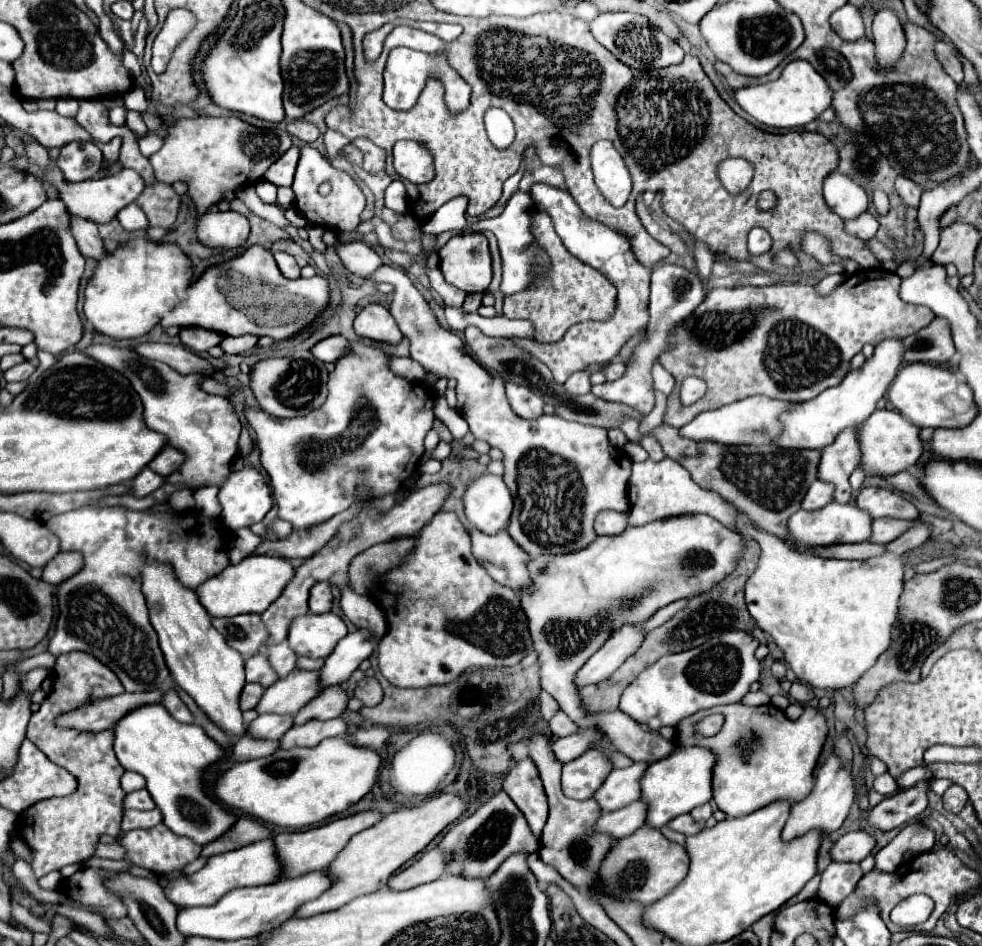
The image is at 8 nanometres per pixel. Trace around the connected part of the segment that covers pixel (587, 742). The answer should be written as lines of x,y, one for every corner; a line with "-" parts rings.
579,730
575,734
569,734
565,738
557,738
551,744
553,754
559,758
559,762
569,762
577,756
581,756
583,752
587,752
593,744
603,742
603,734
599,734
599,730

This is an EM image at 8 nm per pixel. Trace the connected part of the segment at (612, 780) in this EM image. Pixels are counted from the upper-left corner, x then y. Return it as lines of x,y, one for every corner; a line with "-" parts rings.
635,762
629,768
613,770
603,786
593,794
593,800
599,802
601,812
613,812
639,800
639,778
645,768
647,764

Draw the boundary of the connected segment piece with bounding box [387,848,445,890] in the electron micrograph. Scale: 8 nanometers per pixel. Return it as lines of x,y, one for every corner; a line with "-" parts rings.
437,848
427,850
421,854
421,858
417,858
417,862
413,862
405,870
393,874
387,882
387,886
391,890
409,890
409,888
415,888
419,884
437,880
445,870
443,858
445,858
445,854
439,852

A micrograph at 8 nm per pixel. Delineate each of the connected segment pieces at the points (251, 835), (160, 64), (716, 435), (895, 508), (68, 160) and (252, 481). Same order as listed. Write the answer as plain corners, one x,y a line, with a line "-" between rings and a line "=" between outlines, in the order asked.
241,816
223,836
205,844
201,850
201,856
209,858
215,854
231,852
231,850
237,850
241,846
247,846
247,844
257,842
257,840
265,840
265,838
273,838
269,828
265,828
259,820
253,820
249,816
=
171,10
161,32
157,34
157,38
153,42
153,70
155,72
165,70
173,48
185,38
185,34
193,26
195,26
193,14
189,14
187,10
=
751,396
739,402
727,404
723,408
700,413
695,420
679,428
679,434
693,440
711,440
723,442
723,444
769,444
781,432
777,416
787,406
789,406
787,402
771,400
767,396
=
861,488
857,496
857,506
861,510
867,510
873,518
889,516
911,520
919,514
917,508
909,500
905,500
899,492
885,488
=
71,142
61,148
57,166
67,182
83,182
99,172
101,158
103,154
93,142
=
245,466
231,474
225,486
221,486
219,502
223,506
221,520
229,530
261,522
273,506
271,488
255,466

